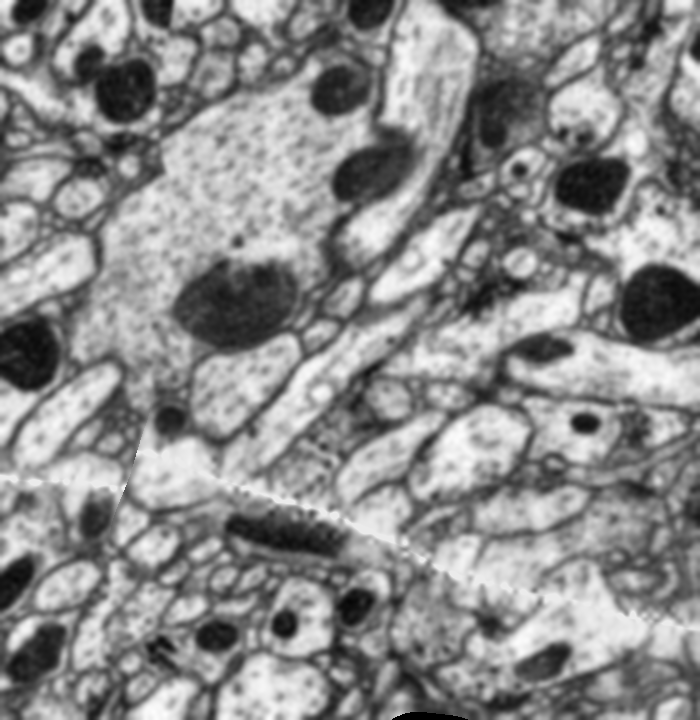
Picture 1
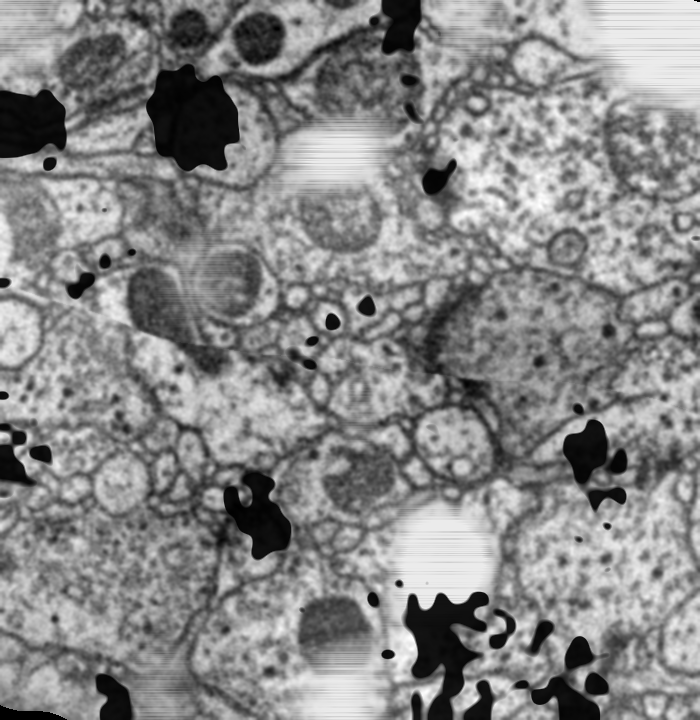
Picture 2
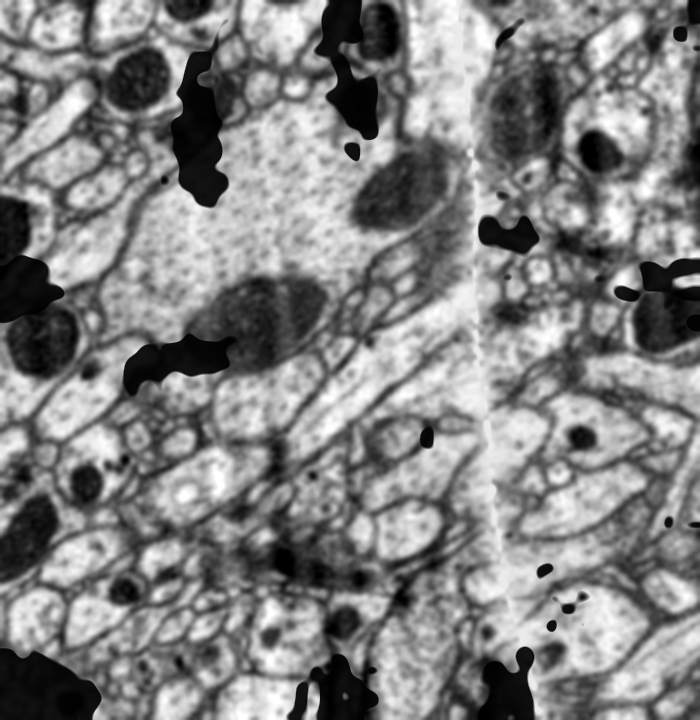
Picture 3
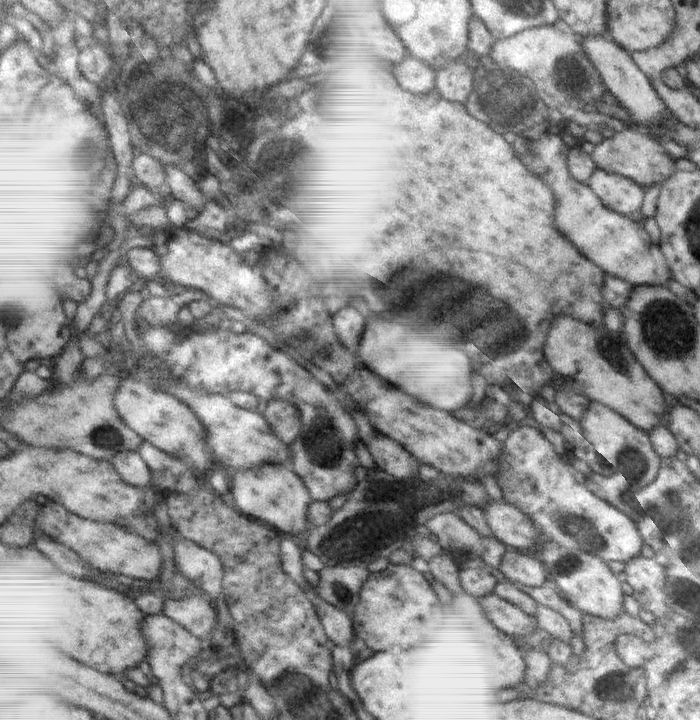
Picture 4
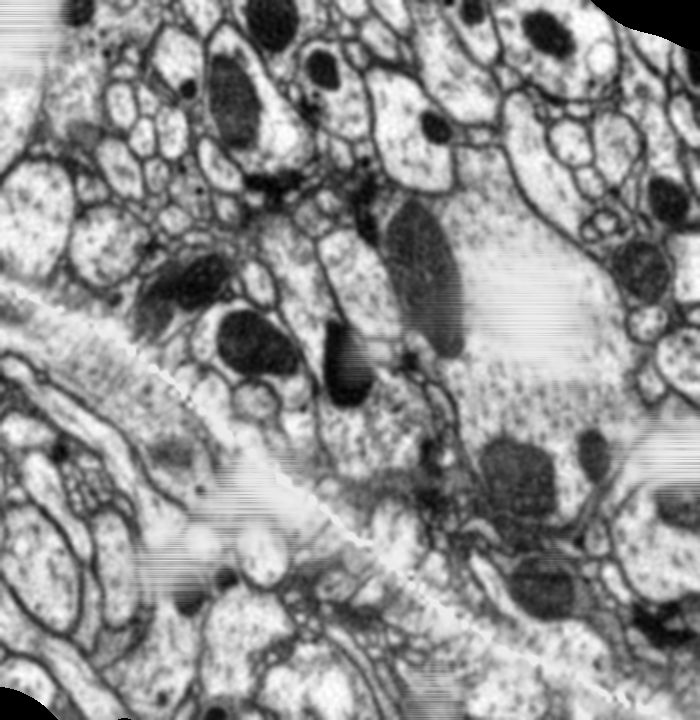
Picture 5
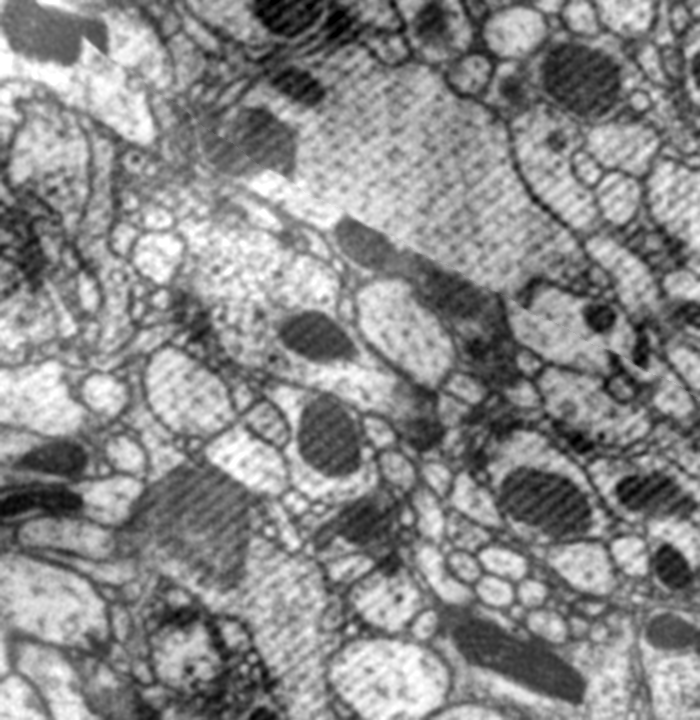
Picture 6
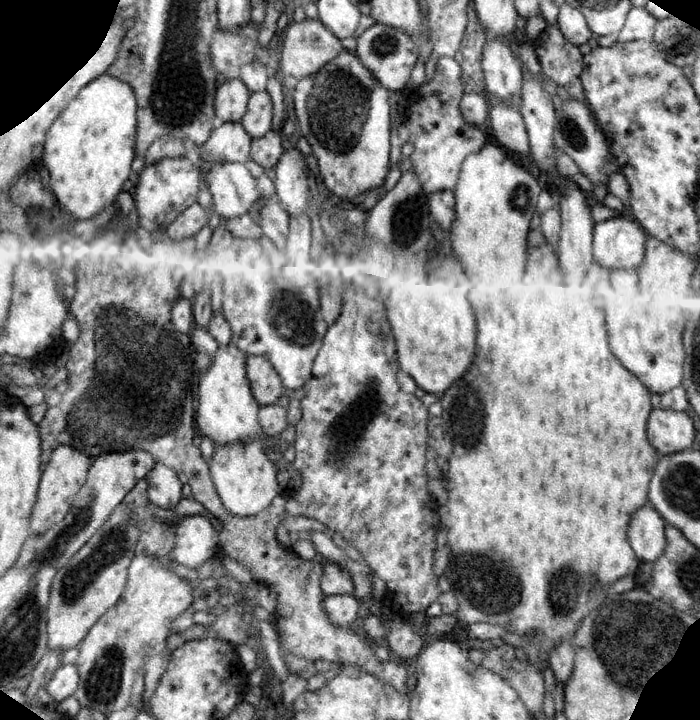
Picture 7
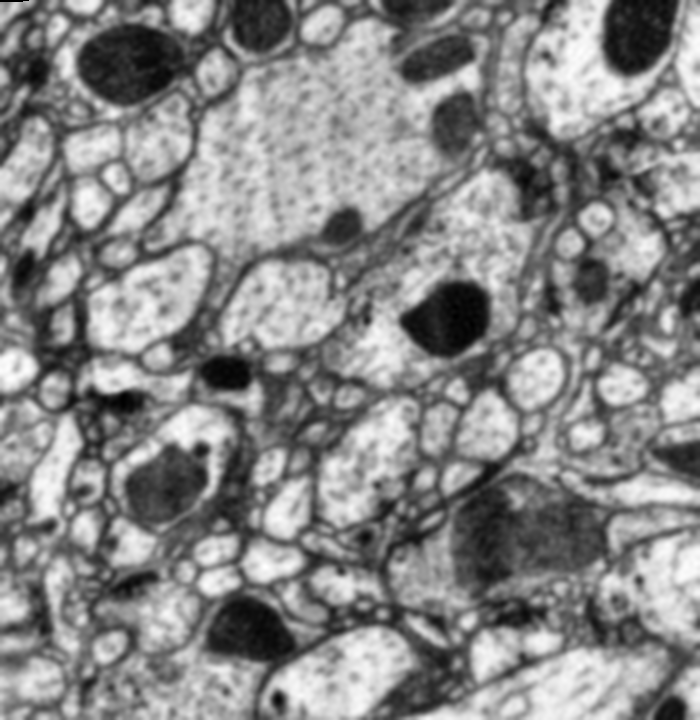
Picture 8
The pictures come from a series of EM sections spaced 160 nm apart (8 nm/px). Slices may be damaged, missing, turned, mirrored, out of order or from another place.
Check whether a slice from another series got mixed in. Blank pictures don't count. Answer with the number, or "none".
2

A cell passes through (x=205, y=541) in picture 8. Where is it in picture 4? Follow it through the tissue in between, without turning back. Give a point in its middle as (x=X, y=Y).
(x=516, y=566)

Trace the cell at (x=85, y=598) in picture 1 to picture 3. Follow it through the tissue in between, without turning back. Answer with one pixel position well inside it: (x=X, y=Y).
(x=83, y=556)

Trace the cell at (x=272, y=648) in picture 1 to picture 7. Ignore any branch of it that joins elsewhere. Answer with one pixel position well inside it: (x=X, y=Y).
(x=165, y=188)

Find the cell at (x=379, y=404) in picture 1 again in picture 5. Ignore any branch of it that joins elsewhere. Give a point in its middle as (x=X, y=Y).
(x=254, y=401)

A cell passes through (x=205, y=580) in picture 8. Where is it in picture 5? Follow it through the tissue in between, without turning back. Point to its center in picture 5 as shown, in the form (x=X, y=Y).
(x=140, y=139)

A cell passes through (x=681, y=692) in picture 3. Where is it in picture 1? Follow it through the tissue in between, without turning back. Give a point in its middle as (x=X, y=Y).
(x=668, y=718)

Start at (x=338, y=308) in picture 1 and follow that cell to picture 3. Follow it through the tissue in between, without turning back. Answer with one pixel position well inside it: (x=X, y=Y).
(x=379, y=298)

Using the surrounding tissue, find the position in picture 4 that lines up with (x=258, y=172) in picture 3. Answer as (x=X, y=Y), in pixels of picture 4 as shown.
(x=452, y=173)

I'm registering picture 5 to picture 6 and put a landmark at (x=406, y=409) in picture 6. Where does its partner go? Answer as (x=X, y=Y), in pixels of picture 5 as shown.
(x=302, y=273)

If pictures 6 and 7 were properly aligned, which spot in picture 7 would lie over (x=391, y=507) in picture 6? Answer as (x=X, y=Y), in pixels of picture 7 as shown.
(x=241, y=228)

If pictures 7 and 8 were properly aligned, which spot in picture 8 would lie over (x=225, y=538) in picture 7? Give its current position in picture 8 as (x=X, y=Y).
(x=589, y=368)

